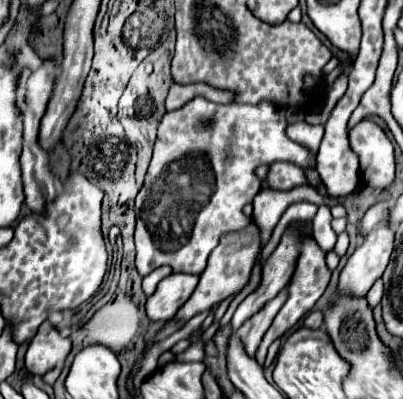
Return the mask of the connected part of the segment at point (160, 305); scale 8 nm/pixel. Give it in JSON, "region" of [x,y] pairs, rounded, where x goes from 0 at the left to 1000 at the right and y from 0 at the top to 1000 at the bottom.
{"region":[[[419,687],[365,747],[360,777],[375,807],[414,807],[469,752],[489,717],[494,692],[479,687]]]}

